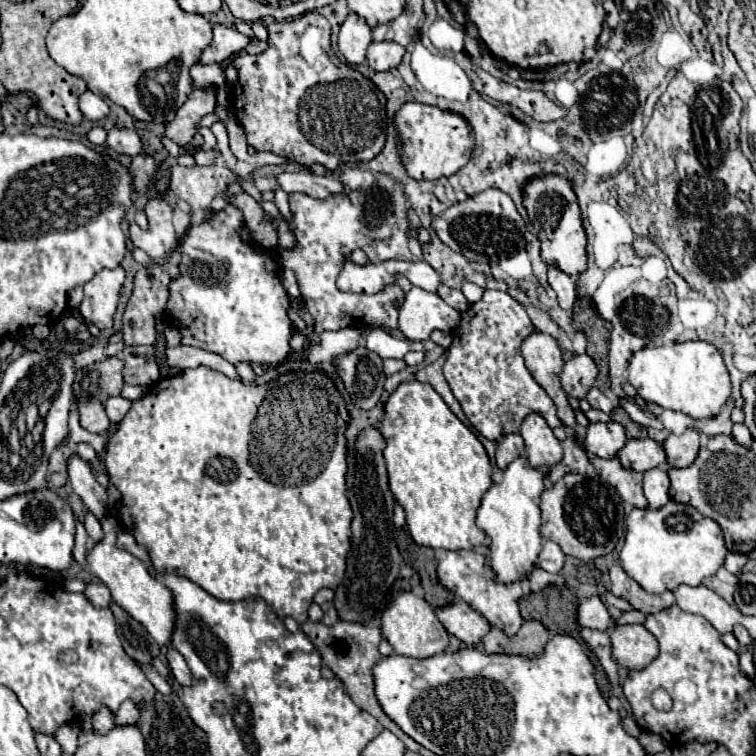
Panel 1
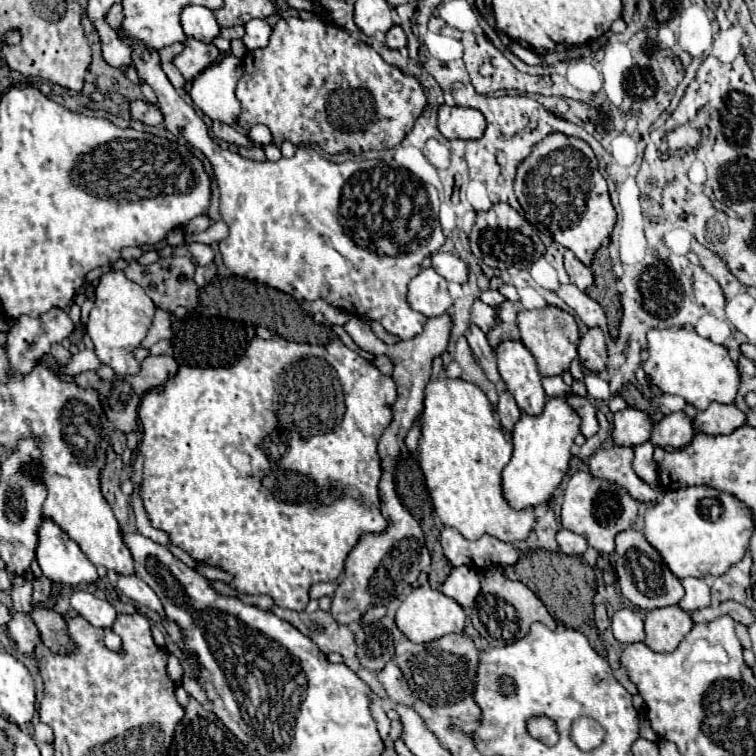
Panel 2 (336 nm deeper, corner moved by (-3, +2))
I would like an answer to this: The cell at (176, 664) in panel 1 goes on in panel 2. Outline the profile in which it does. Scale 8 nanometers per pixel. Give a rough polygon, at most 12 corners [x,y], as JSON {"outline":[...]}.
{"outline":[[117,574],[117,588],[139,606],[163,614],[163,604],[137,574]]}

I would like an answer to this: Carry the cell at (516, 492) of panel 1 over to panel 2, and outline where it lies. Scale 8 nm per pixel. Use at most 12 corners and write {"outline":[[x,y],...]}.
{"outline":[[565,396],[521,414],[503,468],[515,510],[551,498],[581,418]]}

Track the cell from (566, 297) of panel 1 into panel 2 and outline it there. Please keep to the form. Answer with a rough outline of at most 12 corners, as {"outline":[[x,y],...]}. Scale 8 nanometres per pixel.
{"outline":[[571,250],[565,252],[565,270],[571,282],[585,290],[593,272]]}

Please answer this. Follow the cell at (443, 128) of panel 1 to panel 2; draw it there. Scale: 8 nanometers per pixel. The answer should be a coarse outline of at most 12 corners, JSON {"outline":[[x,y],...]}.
{"outline":[[439,108],[445,138],[477,140],[485,118],[475,108]]}

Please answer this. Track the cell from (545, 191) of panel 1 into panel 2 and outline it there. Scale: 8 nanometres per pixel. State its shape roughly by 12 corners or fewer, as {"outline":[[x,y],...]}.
{"outline":[[555,132],[517,168],[539,232],[587,266],[615,226],[587,142]]}

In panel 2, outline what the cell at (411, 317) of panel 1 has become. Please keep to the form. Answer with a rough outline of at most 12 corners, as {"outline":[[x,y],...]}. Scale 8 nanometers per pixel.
{"outline":[[425,268],[409,282],[411,308],[427,318],[453,304],[447,280]]}

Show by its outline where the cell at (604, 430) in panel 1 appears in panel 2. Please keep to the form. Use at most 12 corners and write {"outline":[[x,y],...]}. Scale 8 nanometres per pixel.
{"outline":[[637,408],[613,418],[613,442],[637,446],[651,438],[653,420]]}

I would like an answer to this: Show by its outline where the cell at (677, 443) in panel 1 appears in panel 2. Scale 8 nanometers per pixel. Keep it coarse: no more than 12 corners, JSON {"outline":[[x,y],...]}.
{"outline":[[735,404],[697,412],[695,432],[731,434],[747,422]]}

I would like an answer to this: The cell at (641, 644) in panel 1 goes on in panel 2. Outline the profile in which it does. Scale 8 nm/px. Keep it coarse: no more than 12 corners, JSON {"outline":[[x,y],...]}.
{"outline":[[681,606],[651,610],[645,644],[673,652],[691,628]]}

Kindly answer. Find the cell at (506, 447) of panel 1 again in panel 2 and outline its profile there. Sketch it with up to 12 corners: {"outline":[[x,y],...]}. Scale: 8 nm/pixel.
{"outline":[[511,392],[499,394],[497,414],[511,432],[521,410]]}

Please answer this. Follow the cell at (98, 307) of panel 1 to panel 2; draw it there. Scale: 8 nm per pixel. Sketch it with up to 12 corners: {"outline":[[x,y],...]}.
{"outline":[[123,272],[101,276],[87,322],[101,364],[137,374],[155,304]]}

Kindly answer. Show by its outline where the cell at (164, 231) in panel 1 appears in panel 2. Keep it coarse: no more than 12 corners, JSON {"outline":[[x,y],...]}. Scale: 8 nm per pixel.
{"outline":[[189,244],[199,266],[215,262],[215,250],[207,244]]}

